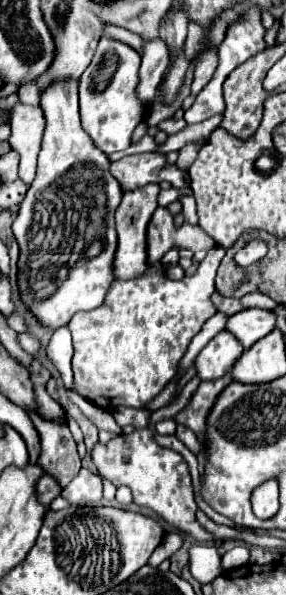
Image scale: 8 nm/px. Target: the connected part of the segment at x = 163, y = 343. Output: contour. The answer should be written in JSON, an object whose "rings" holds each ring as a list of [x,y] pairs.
{"rings":[[[221,248],[209,250],[205,260],[199,264],[197,272],[179,282],[169,280],[165,274],[165,266],[161,262],[155,262],[149,266],[149,270],[145,270],[145,274],[141,274],[141,278],[113,282],[113,286],[109,286],[105,302],[99,308],[77,312],[67,324],[67,328],[73,334],[73,346],[75,346],[75,356],[73,356],[75,392],[103,410],[113,410],[121,406],[127,408],[147,406],[175,376],[177,364],[185,354],[191,338],[217,312],[209,302],[209,296],[215,292],[213,280],[223,256],[225,250]]]}

